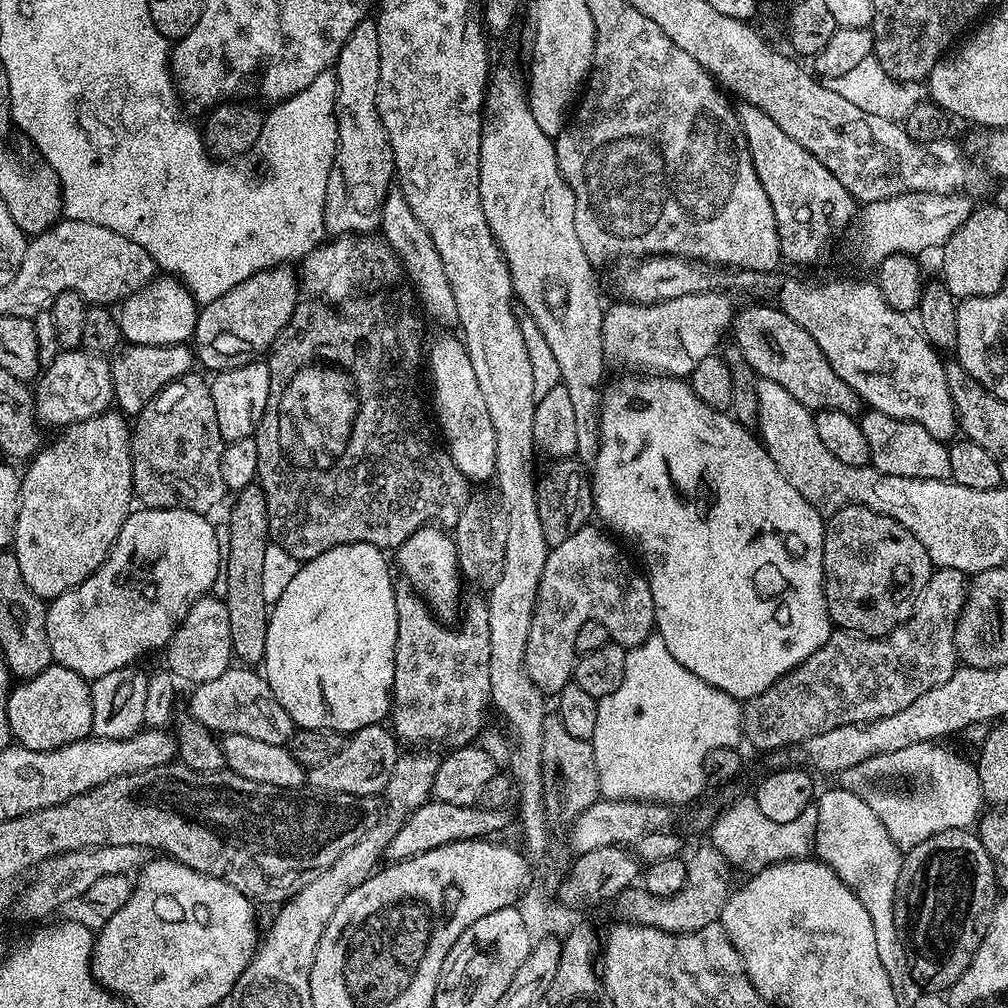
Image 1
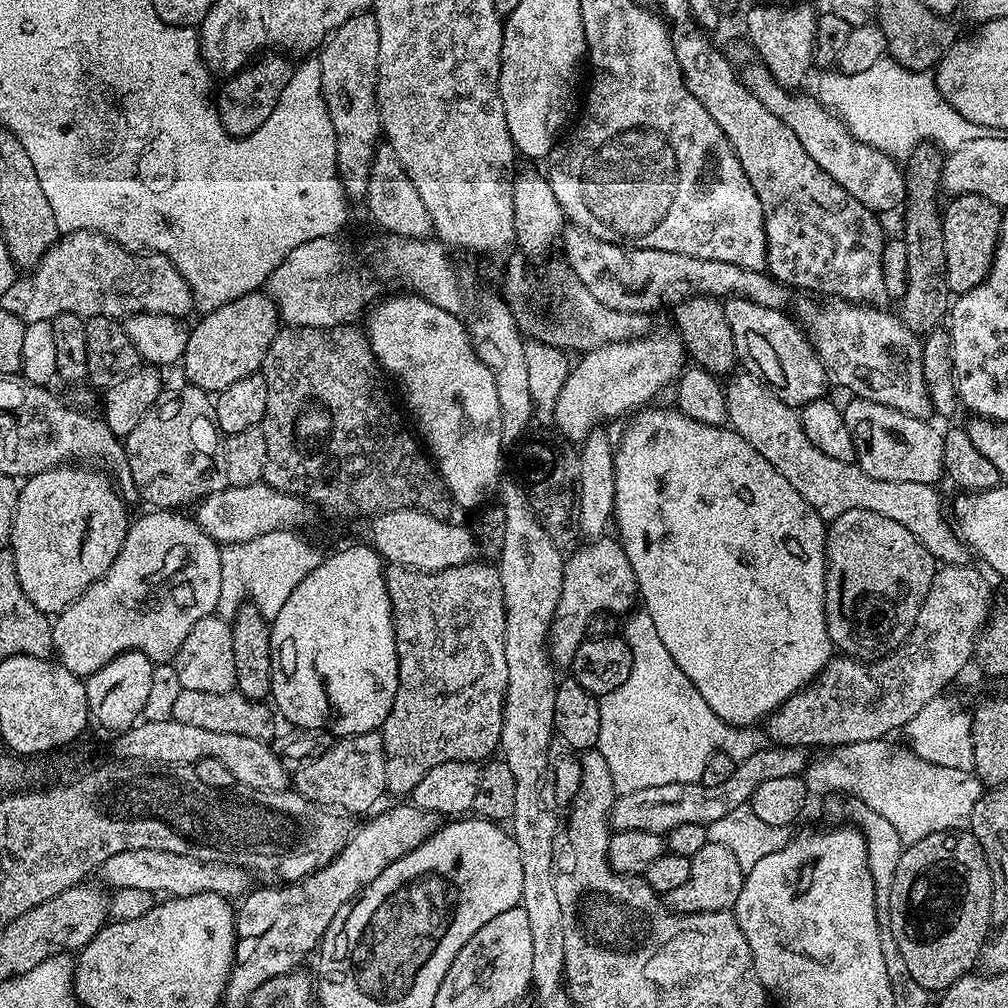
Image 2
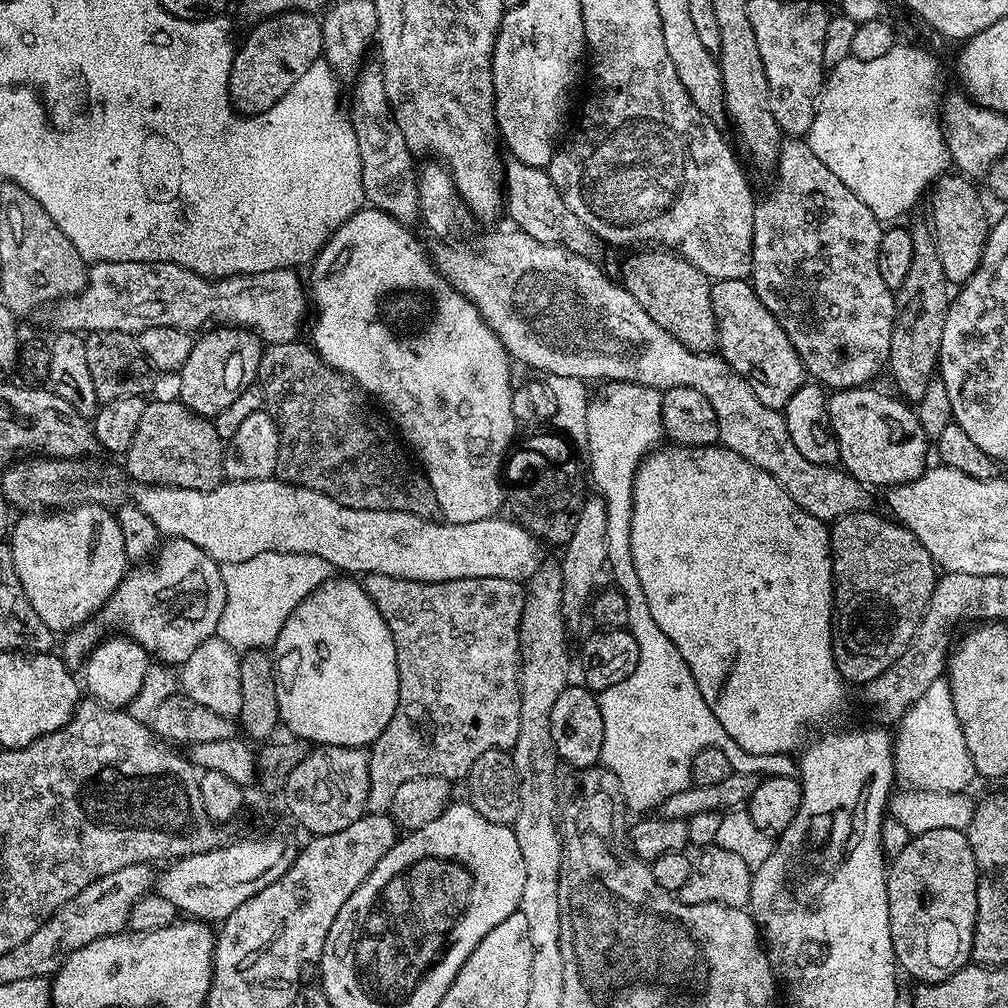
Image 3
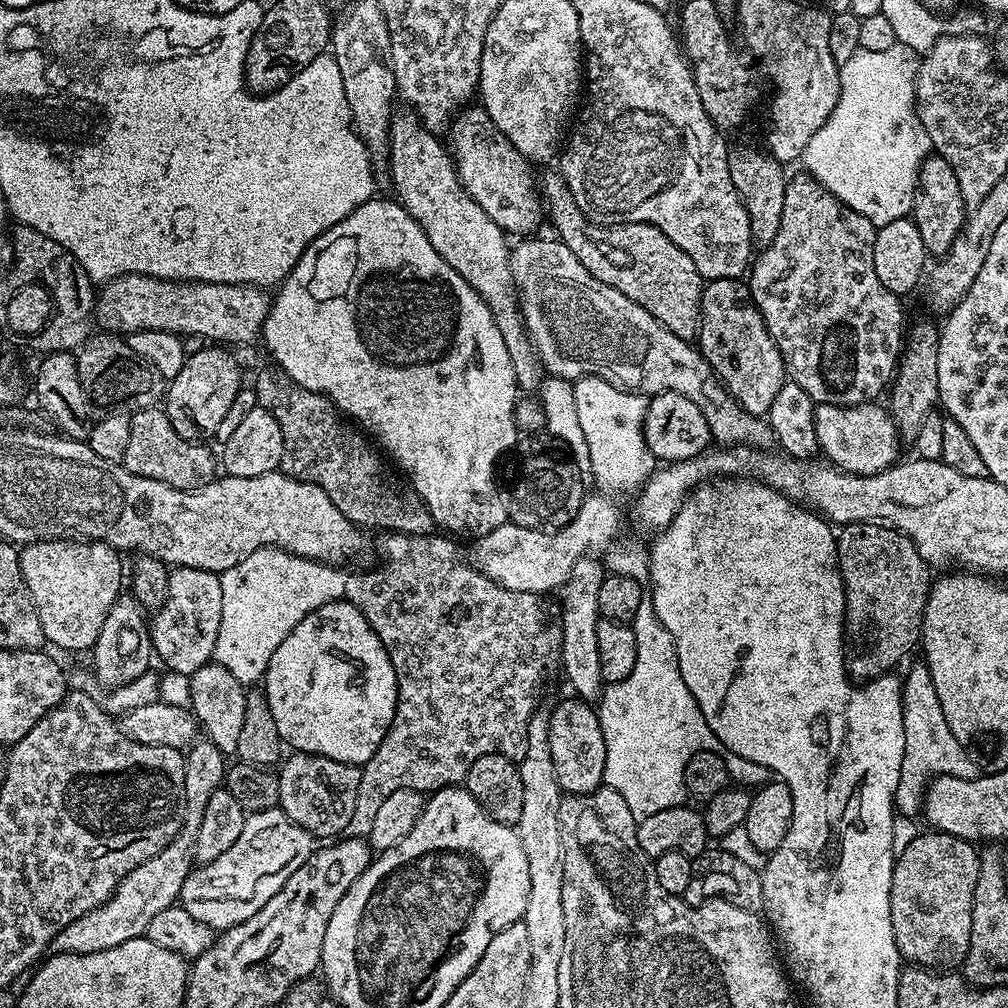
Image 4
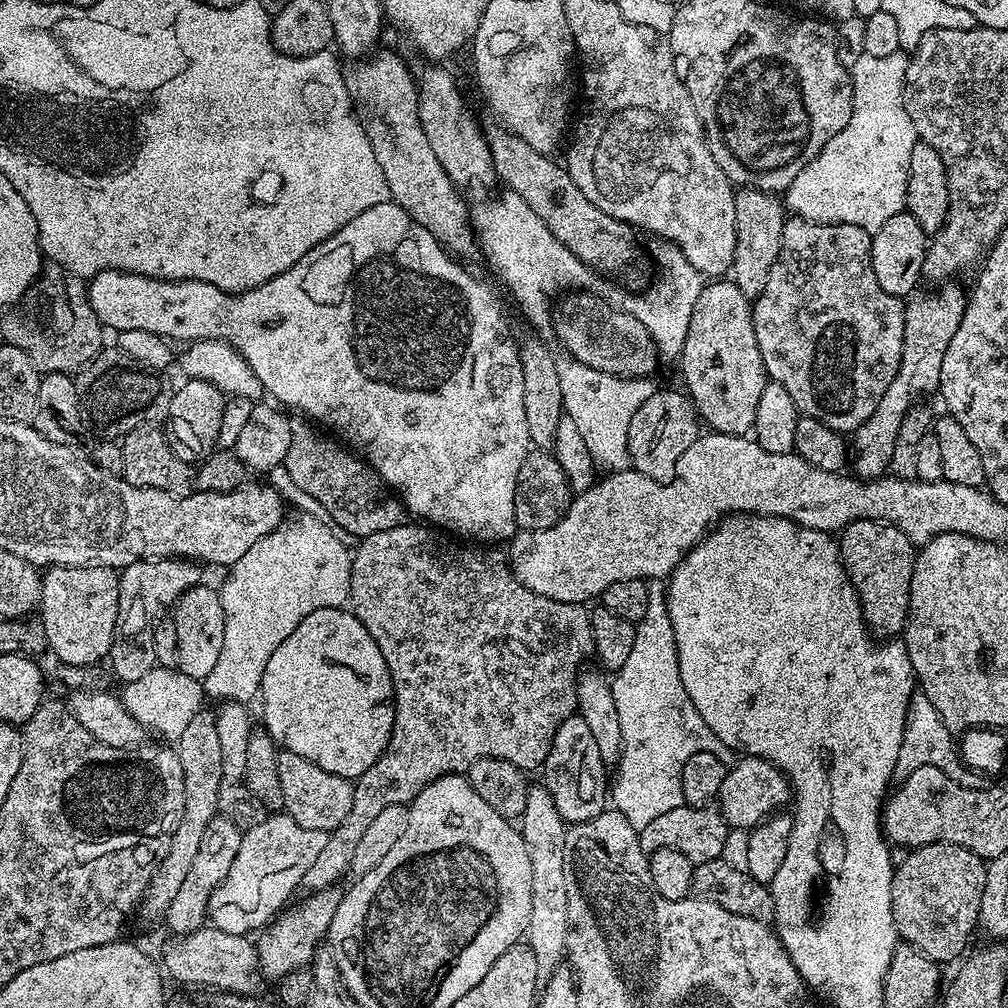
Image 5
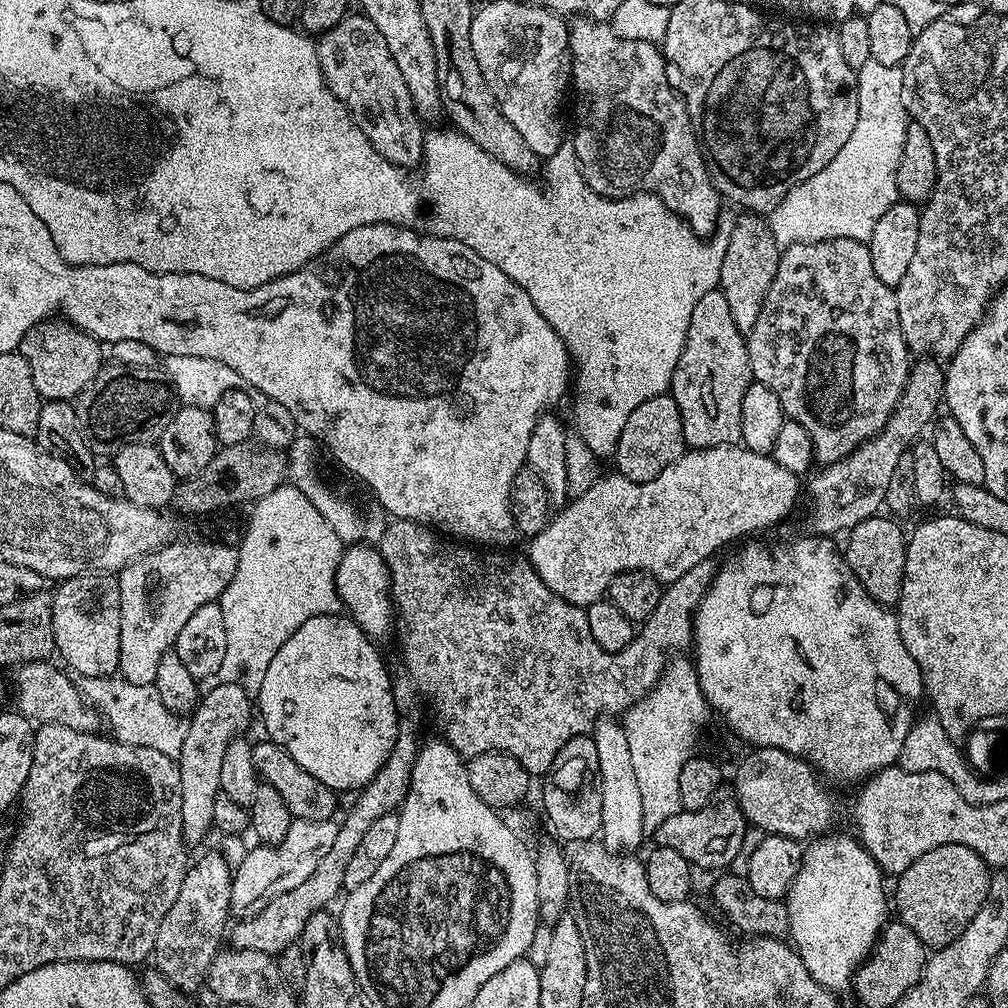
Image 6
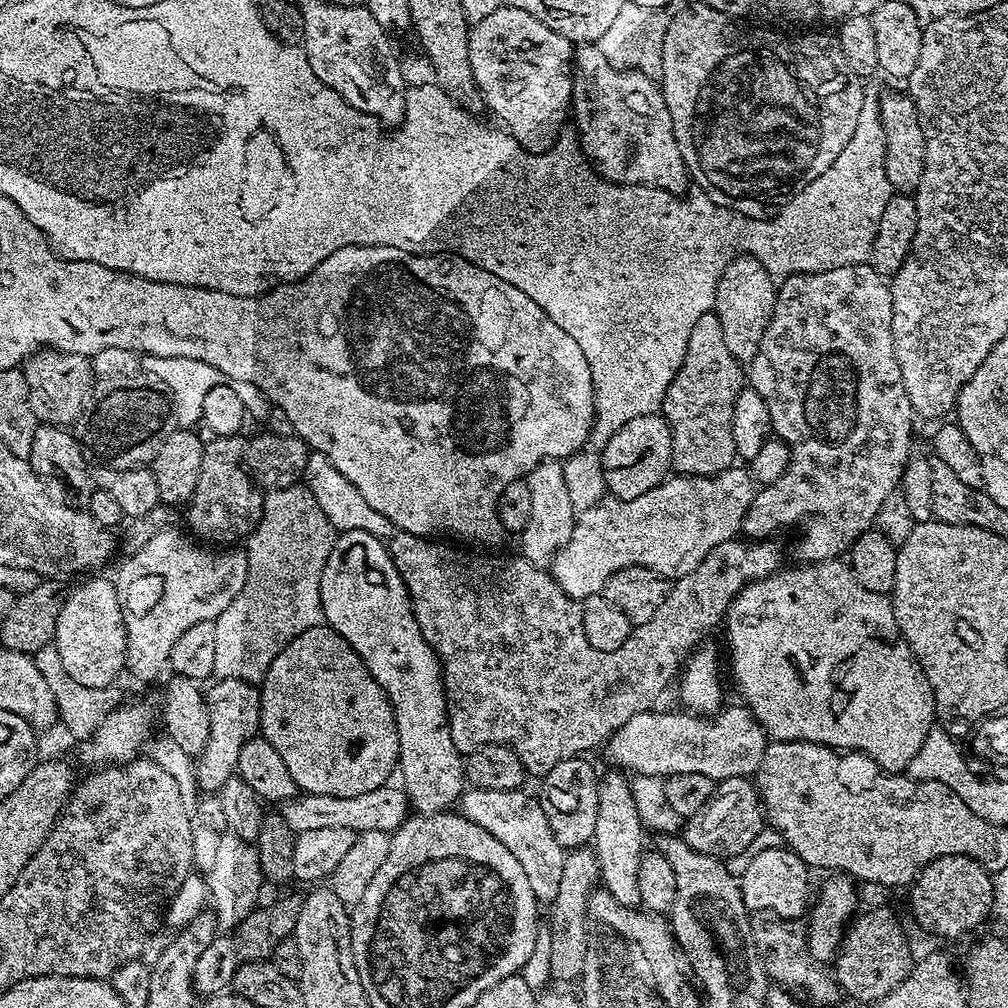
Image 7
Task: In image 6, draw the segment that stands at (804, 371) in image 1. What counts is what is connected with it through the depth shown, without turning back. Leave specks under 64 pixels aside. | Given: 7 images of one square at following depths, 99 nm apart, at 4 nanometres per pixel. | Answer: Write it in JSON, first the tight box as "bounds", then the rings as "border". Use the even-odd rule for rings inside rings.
{"bounds":[670,290,752,449],"border":[[[719,290],[702,294],[698,306],[694,306],[694,314],[690,314],[686,342],[670,385],[670,395],[678,402],[682,414],[685,445],[693,449],[740,444],[742,398],[746,398],[746,390],[752,383],[748,341],[745,333],[734,326],[726,298]]]}

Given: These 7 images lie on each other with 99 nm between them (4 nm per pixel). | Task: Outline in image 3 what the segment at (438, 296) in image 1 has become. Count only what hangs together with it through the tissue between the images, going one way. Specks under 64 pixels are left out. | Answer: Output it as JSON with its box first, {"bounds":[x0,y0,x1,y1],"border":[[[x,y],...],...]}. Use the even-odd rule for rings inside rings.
{"bounds":[350,63,420,226],"border":[[[365,63],[363,67],[357,71],[354,77],[354,83],[356,83],[356,85],[352,88],[352,112],[350,108],[350,119],[352,121],[352,129],[354,130],[354,138],[358,138],[358,154],[362,158],[362,190],[364,191],[365,201],[367,201],[371,207],[382,210],[386,214],[390,214],[390,218],[394,218],[399,224],[407,224],[409,226],[415,225],[415,223],[420,220],[420,203],[418,202],[418,190],[416,189],[417,173],[414,171],[414,164],[412,168],[414,153],[412,149],[409,148],[406,138],[402,138],[402,130],[398,130],[398,122],[390,110],[390,102],[386,98],[386,86],[384,85],[384,71],[380,69],[379,63]]]}

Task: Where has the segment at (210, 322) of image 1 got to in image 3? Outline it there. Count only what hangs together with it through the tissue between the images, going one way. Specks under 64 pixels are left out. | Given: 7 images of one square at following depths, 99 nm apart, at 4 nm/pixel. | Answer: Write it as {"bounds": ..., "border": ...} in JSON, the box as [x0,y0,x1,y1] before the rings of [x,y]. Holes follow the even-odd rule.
{"bounds":[178,326,262,418],"border":[[[216,326],[208,331],[203,333],[205,336],[197,344],[195,341],[188,349],[186,362],[178,373],[178,399],[196,415],[214,418],[219,412],[226,410],[226,406],[230,406],[230,402],[234,402],[234,398],[238,398],[242,390],[257,383],[262,341],[247,328]]]}

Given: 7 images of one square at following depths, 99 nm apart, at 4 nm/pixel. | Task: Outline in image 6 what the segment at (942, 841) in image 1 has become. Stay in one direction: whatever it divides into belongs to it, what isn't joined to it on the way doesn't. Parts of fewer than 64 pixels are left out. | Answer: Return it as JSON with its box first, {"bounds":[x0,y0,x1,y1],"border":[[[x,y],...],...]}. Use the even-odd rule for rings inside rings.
{"bounds":[895,844,989,949],"border":[[[947,844],[926,850],[926,854],[919,856],[907,870],[895,877],[895,915],[910,926],[929,949],[944,948],[954,942],[966,926],[970,926],[982,902],[986,902],[989,879],[989,865],[966,846]]]}

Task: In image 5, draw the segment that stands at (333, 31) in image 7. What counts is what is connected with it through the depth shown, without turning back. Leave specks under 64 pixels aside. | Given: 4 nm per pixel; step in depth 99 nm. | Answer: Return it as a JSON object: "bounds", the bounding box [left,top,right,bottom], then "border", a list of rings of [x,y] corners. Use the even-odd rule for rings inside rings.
{"bounds":[343,50,478,258],"border":[[[376,50],[367,58],[356,58],[352,64],[343,69],[344,85],[348,91],[351,111],[362,126],[366,138],[370,142],[370,150],[374,150],[374,158],[378,158],[378,166],[382,166],[382,178],[386,178],[388,195],[391,203],[397,204],[414,222],[418,222],[453,257],[465,258],[478,252],[478,237],[474,227],[470,208],[464,205],[461,189],[448,177],[446,170],[442,170],[442,162],[434,154],[426,134],[422,131],[422,118],[418,118],[418,94],[413,69],[404,65],[400,56],[392,52]]]}

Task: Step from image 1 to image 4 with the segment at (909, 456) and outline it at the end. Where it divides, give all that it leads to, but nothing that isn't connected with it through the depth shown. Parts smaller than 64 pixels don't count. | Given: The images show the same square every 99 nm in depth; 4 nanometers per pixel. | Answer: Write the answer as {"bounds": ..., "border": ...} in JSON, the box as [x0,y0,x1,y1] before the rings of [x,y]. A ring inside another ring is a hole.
{"bounds":[814,403,902,476],"border":[[[883,403],[855,404],[849,408],[818,404],[814,410],[814,430],[823,459],[842,472],[859,476],[878,474],[901,459],[902,441],[891,411]]]}

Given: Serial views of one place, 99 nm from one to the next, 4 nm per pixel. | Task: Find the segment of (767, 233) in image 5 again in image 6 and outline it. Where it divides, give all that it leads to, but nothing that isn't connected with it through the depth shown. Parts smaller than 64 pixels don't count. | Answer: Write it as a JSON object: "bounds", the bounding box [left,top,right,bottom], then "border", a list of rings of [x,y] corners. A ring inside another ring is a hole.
{"bounds":[718,214,781,332],"border":[[[740,214],[736,225],[728,228],[718,290],[726,298],[726,306],[730,306],[730,318],[734,318],[734,326],[738,326],[740,332],[751,332],[754,322],[758,322],[762,302],[766,302],[770,282],[774,282],[774,274],[778,270],[781,251],[781,245],[776,243],[767,223],[759,215]]]}

